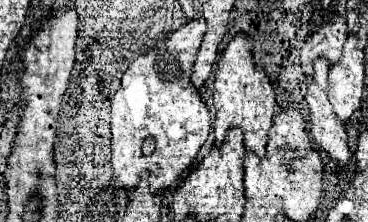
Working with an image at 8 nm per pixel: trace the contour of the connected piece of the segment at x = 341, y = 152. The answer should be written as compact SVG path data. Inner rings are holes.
M315 60L315 74L307 80L307 104L309 104L309 120L311 120L311 134L315 144L329 154L329 158L341 166L345 166L351 158L347 146L347 132L345 126L335 120L331 110L331 102L327 98L327 60Z

